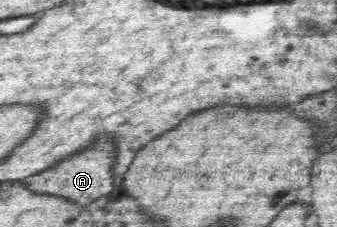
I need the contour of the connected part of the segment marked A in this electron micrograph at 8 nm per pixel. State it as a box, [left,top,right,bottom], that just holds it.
[23,138,116,206]

